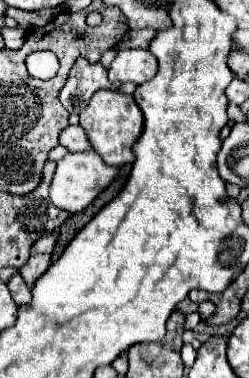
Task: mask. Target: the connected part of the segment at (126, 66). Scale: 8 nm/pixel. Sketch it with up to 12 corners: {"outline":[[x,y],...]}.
{"outline":[[119,49],[111,83],[141,85],[157,73],[149,51]]}

